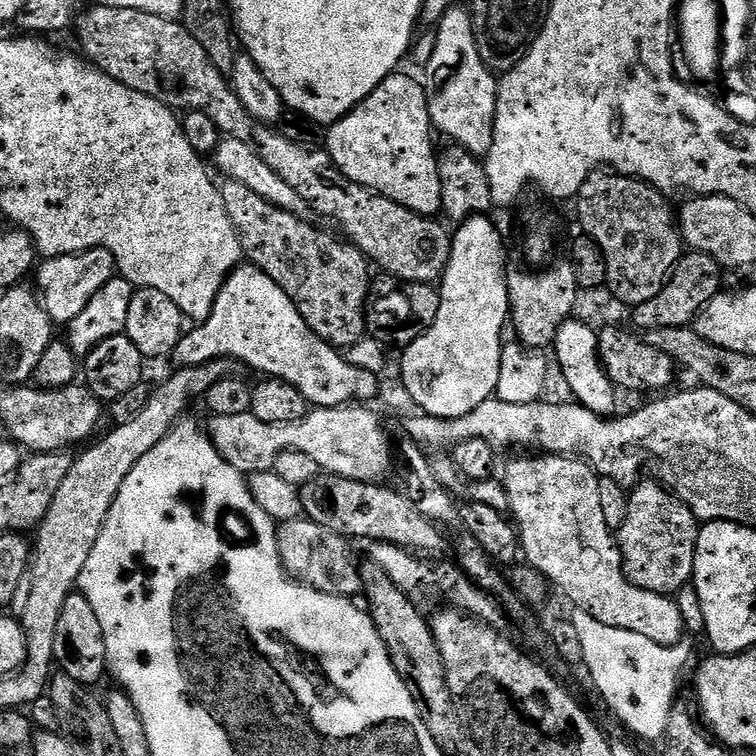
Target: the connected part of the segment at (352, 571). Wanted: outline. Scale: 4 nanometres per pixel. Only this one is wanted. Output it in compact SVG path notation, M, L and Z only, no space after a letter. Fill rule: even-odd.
M303 517L280 524L277 536L280 560L291 579L331 596L354 598L363 593L359 563L352 562L349 541L344 536Z

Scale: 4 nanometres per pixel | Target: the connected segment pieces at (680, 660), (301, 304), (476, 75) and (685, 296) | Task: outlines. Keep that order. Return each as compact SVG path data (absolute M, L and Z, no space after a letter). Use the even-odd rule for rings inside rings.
M579 610L573 611L570 618L582 641L583 667L588 668L595 686L609 708L634 735L650 742L663 741L669 716L676 706L674 700L680 676L688 664L687 643L650 642L650 638L643 634L634 634L634 630L618 630L618 626L606 626L606 622L598 622L598 618L590 618L590 614Z
M224 180L219 189L247 263L270 274L270 278L286 290L290 302L298 306L298 314L306 318L306 326L310 326L318 338L341 350L364 339L364 311L370 295L368 257L347 239L331 236L304 220L308 218L266 202L266 198L254 194L250 186L242 186L242 182Z
M453 6L446 10L434 29L436 41L432 44L432 53L428 56L428 69L422 75L424 93L432 109L432 123L437 133L445 132L455 143L469 152L487 154L492 145L492 121L494 112L491 107L480 108L484 104L483 92L495 93L498 84L495 79L484 81L482 77L489 75L486 62L482 62L482 54L478 54L476 31L472 24L472 14L467 7ZM472 75L465 84L456 84L455 76ZM445 76L444 92L436 88L436 80ZM457 100L460 104L452 104ZM448 104L452 104L448 108Z
M689 251L681 255L667 284L650 302L642 302L631 309L632 320L641 333L659 328L687 328L696 319L696 315L709 304L722 290L720 284L722 269L720 263L710 254Z

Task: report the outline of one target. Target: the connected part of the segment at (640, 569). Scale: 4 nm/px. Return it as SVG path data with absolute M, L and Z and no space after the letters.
M641 479L628 497L626 522L618 529L624 573L634 586L659 596L675 597L689 587L701 525L685 504L655 479Z

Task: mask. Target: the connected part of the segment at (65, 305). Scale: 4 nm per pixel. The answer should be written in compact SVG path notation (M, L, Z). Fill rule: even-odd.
M91 248L73 256L54 256L45 259L35 269L34 284L46 301L48 313L52 315L53 321L64 326L82 310L86 310L90 298L94 298L94 294L98 294L98 290L102 290L102 286L106 286L106 282L110 282L115 275L117 270L114 254L110 254L110 250L105 248Z

